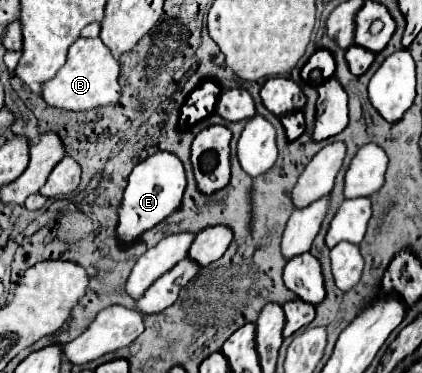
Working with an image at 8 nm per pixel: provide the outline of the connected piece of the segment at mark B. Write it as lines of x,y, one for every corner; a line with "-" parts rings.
79,38
67,52
63,68
43,84
43,100
61,110
91,110
97,106
117,104
121,96
119,62
99,38

